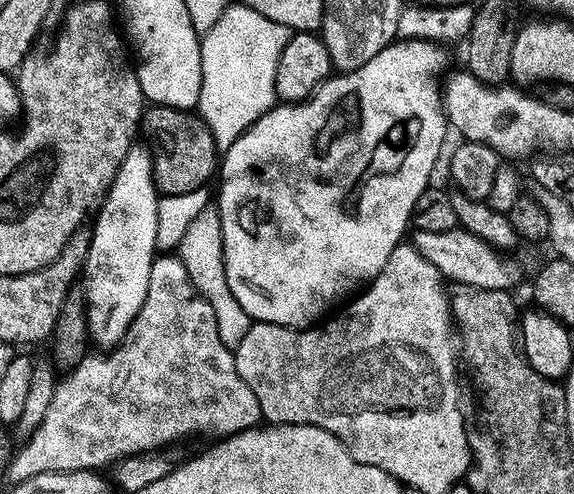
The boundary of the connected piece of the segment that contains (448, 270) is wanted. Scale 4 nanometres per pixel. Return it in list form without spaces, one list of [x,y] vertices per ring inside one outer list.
[[[456,228],[446,233],[418,231],[413,236],[412,244],[432,266],[439,268],[445,280],[456,281],[452,283],[457,283],[459,286],[473,286],[475,289],[492,292],[511,292],[519,285],[524,275],[518,262],[502,259],[503,256],[499,250],[488,245],[484,240],[478,239],[466,229]]]

